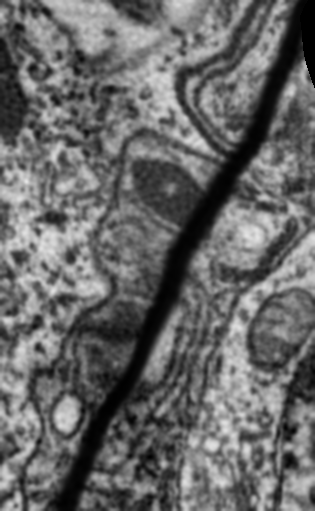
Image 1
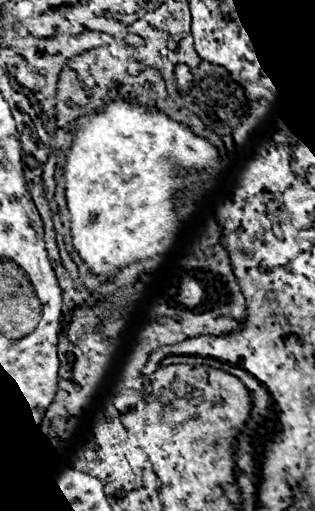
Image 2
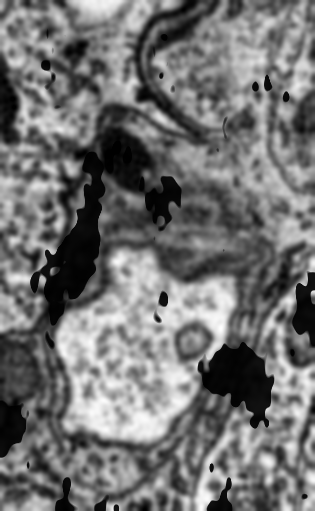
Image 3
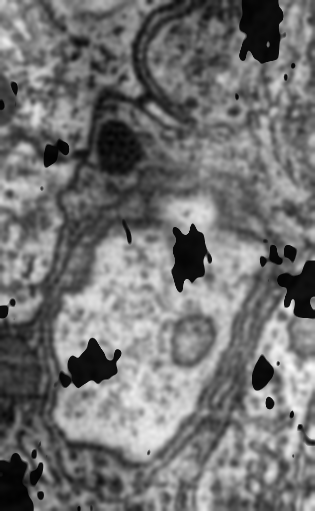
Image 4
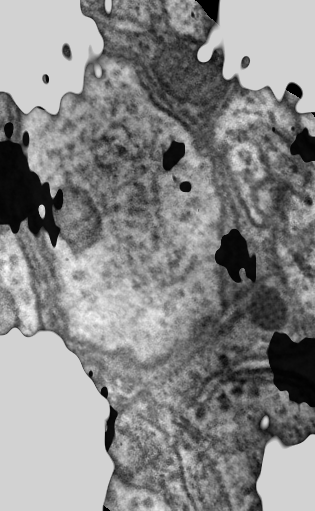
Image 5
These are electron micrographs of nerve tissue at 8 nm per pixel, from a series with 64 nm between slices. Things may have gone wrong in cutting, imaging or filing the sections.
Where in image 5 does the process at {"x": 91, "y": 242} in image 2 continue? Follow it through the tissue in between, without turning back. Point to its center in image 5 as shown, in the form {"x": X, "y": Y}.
{"x": 147, "y": 283}

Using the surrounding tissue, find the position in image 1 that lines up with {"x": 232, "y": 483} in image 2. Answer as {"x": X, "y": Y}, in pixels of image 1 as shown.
{"x": 255, "y": 21}

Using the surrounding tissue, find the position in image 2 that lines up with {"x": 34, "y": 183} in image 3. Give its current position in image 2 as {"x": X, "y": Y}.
{"x": 269, "y": 219}

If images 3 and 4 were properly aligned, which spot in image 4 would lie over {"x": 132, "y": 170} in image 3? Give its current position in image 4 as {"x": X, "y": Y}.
{"x": 132, "y": 170}

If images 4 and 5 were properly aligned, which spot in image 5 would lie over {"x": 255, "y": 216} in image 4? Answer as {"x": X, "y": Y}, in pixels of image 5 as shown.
{"x": 113, "y": 351}

